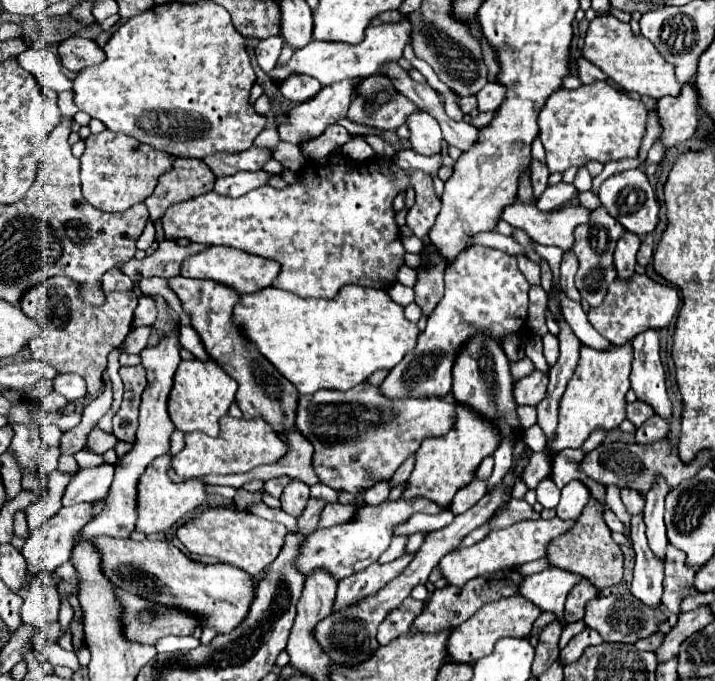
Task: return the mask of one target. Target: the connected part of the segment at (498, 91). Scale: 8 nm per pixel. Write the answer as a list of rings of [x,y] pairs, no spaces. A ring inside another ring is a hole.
[[[488,84],[476,94],[476,100],[480,112],[496,112],[504,102],[504,88],[500,84]]]

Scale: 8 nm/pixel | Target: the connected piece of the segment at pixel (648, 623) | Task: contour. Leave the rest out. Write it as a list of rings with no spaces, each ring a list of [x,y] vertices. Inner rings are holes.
[[[630,592],[626,594],[610,594],[610,596],[596,596],[586,604],[584,610],[584,624],[592,630],[596,630],[604,642],[628,642],[634,644],[640,638],[646,638],[654,632],[658,632],[658,622],[666,620],[666,616],[660,612],[660,608],[652,610],[646,604],[642,604],[638,598],[634,598]]]

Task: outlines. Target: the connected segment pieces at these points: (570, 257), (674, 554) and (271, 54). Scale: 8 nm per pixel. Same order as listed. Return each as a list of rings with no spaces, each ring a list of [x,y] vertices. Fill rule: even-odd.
[[[572,250],[564,252],[562,266],[560,266],[560,286],[562,286],[562,292],[572,300],[580,300],[580,292],[576,292],[576,286],[574,286],[576,268],[578,268],[578,260],[574,252]]]
[[[672,546],[666,548],[664,564],[666,564],[666,576],[664,576],[662,602],[668,606],[668,610],[672,614],[680,614],[682,596],[698,594],[692,588],[692,576],[696,574],[696,570],[688,568],[684,564],[684,552],[680,552],[678,548],[672,548]]]
[[[280,36],[264,38],[264,40],[258,42],[258,46],[254,48],[254,54],[256,54],[258,66],[260,66],[264,72],[268,72],[268,68],[272,68],[272,64],[278,62],[280,48],[282,48],[282,38],[280,38]]]

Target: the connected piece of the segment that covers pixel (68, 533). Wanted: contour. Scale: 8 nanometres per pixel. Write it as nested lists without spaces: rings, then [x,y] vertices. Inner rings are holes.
[[[76,504],[76,506],[60,508],[58,514],[52,516],[42,528],[30,532],[30,536],[26,538],[24,548],[20,550],[20,554],[24,556],[24,560],[28,564],[28,574],[36,574],[36,572],[42,572],[42,570],[52,572],[56,566],[66,562],[70,558],[72,538],[74,538],[76,530],[86,526],[90,518],[92,518],[92,504]]]

